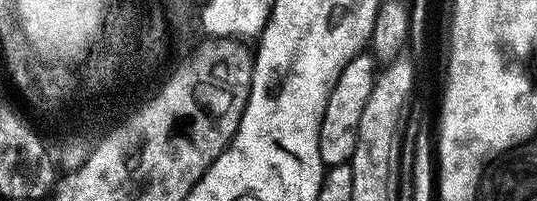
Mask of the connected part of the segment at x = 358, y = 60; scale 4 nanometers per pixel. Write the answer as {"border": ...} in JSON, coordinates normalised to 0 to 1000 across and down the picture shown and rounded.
{"border":[[[696,269],[663,274],[650,303],[635,383],[628,393],[628,423],[616,448],[594,647],[594,756],[603,836],[615,841],[654,806],[669,697],[672,562],[680,562],[680,522],[687,522],[687,483],[698,438],[702,388],[698,333],[702,338],[702,299]]]}

